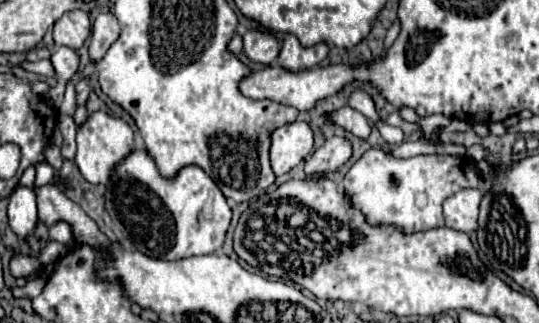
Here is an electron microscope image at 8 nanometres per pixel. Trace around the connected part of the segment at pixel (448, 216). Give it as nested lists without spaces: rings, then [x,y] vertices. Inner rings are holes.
[[[484,181],[484,185],[478,189],[462,189],[454,195],[450,195],[444,201],[446,227],[456,229],[456,231],[464,231],[464,233],[474,231],[478,227],[476,219],[478,219],[480,199],[486,193],[486,189],[490,189],[490,187],[492,187],[492,183]]]

